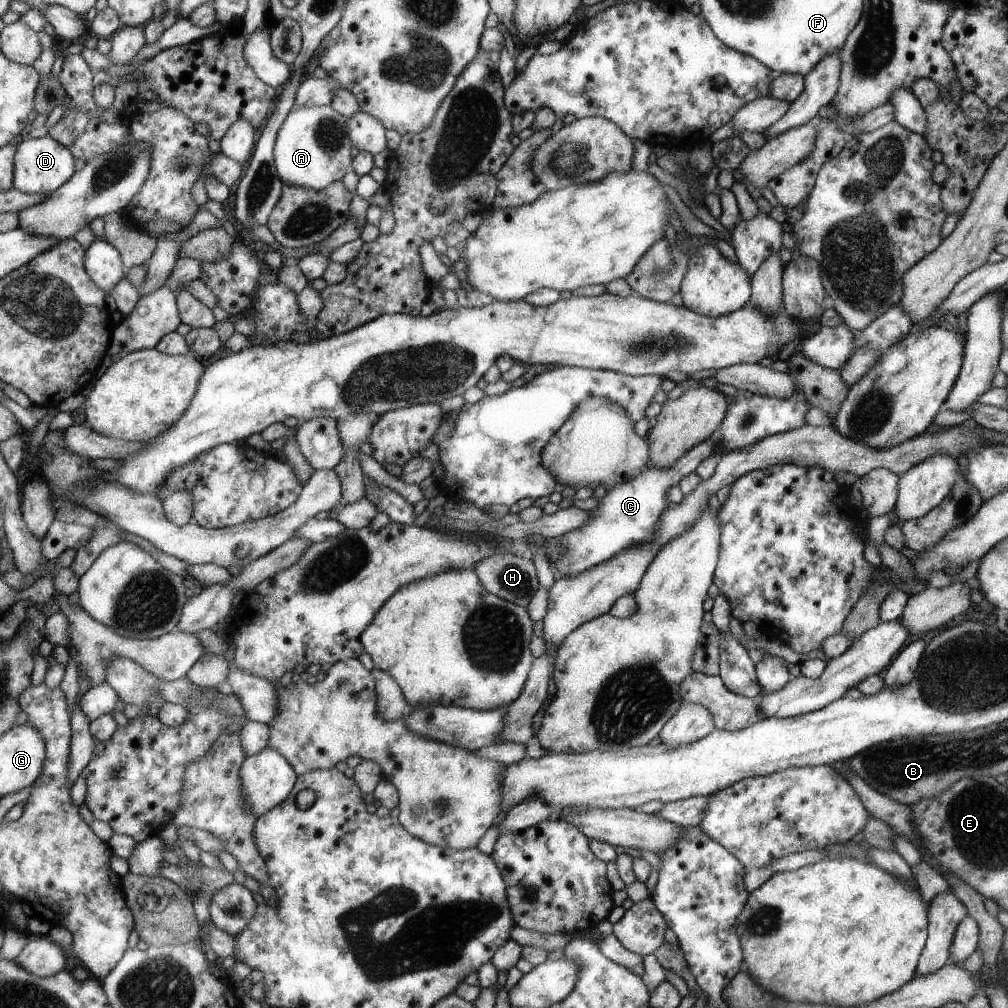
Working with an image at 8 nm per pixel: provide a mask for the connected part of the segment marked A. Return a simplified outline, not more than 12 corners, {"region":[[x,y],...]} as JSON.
{"region":[[294,105],[273,155],[283,183],[322,190],[353,171],[332,105]]}

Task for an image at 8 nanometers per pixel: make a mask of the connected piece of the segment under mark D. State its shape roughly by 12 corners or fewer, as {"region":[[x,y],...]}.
{"region":[[50,134],[28,138],[15,186],[52,194],[77,173],[76,156]]}

